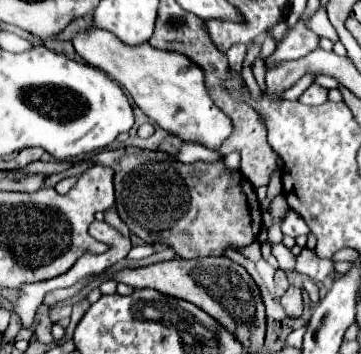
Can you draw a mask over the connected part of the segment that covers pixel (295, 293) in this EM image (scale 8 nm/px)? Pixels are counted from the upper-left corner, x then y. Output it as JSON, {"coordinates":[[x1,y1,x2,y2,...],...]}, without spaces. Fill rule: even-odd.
{"coordinates":[[289,287,289,289,281,295,279,301,281,301,285,313,287,313,291,319,301,317,301,313,303,313,303,299,301,299,301,289,299,289,299,287]]}

